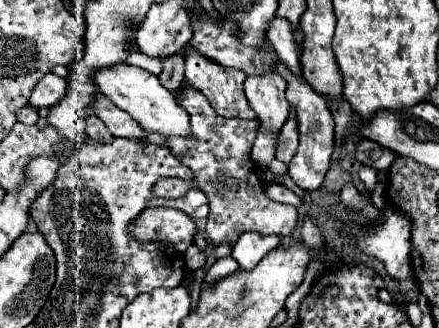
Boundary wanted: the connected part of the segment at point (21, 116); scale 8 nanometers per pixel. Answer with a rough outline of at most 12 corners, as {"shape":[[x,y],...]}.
{"shape":[[32,106],[18,110],[16,120],[22,124],[36,124],[38,110]]}

